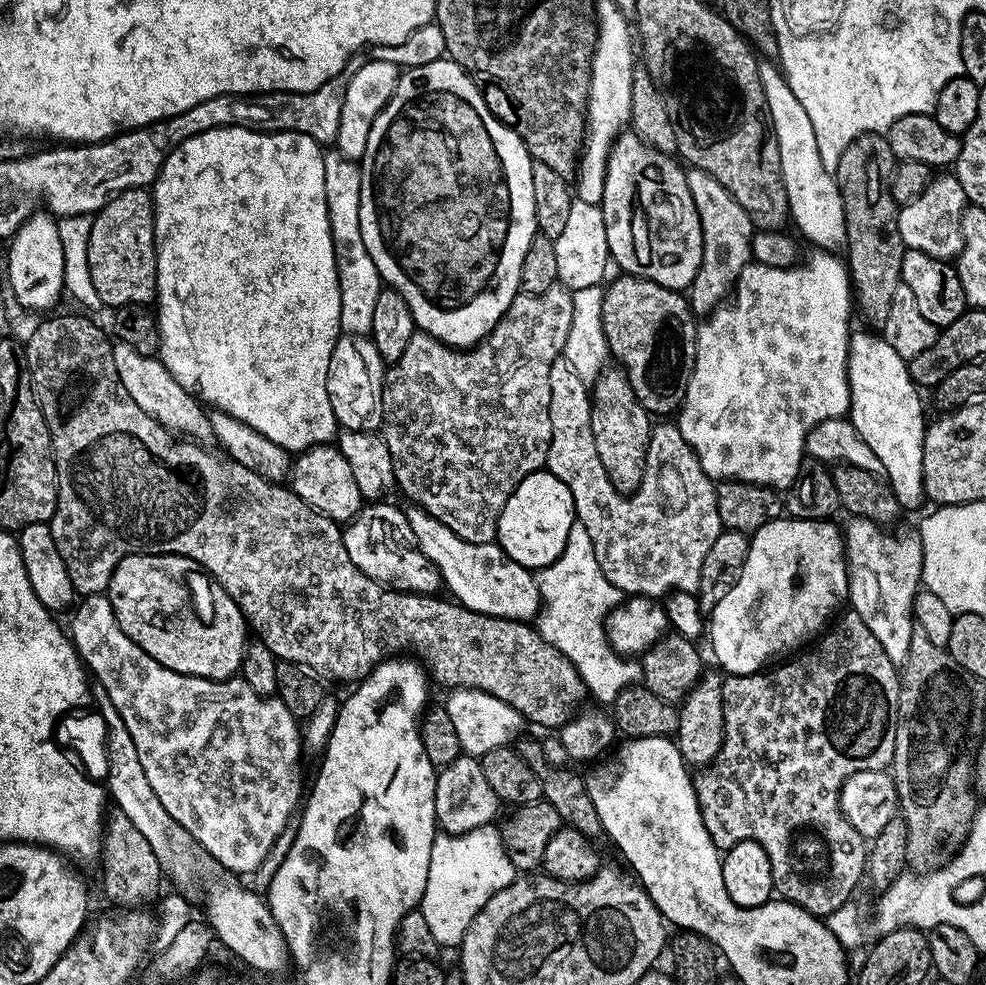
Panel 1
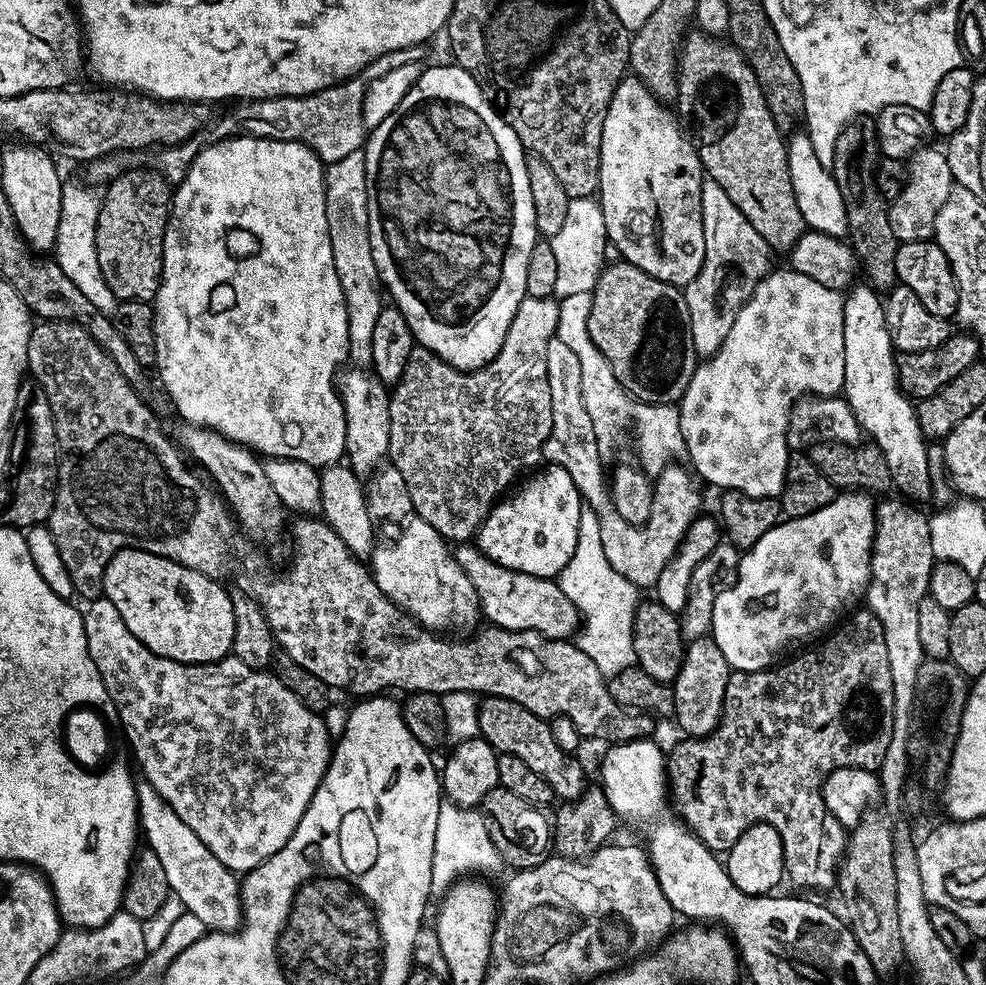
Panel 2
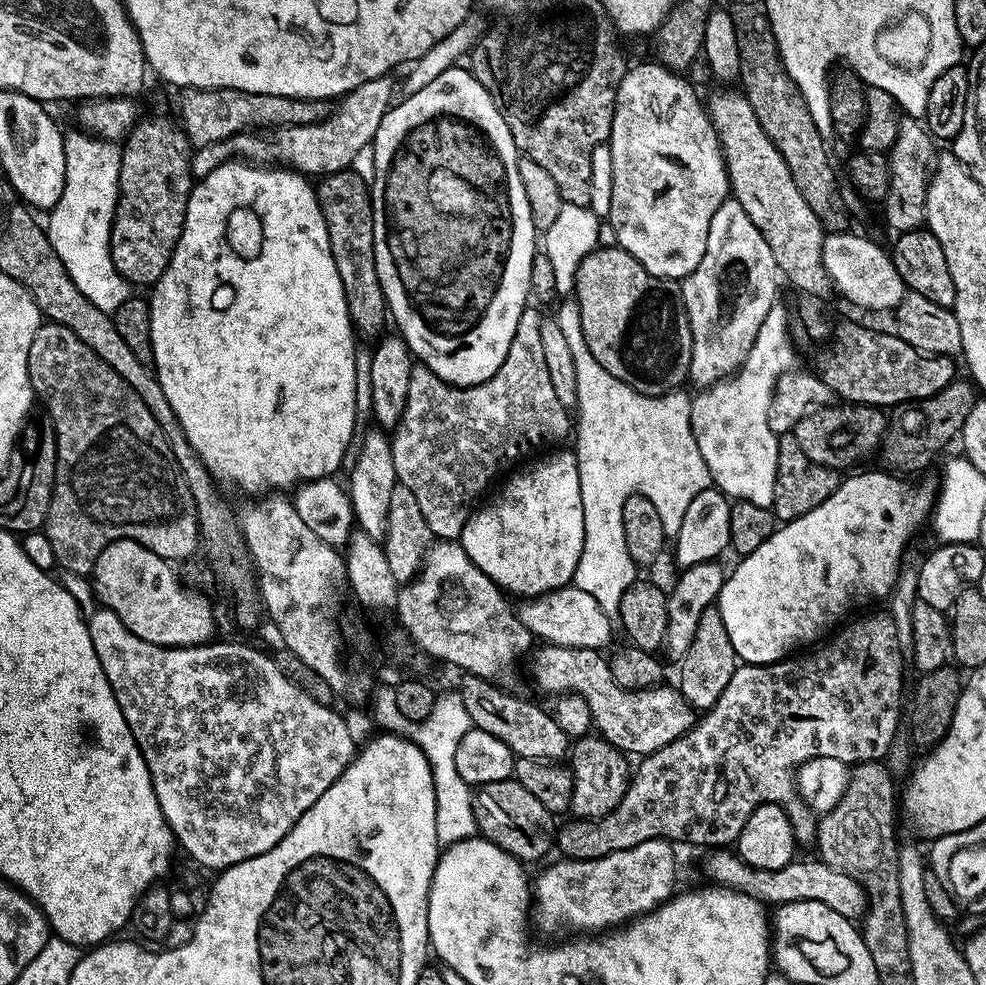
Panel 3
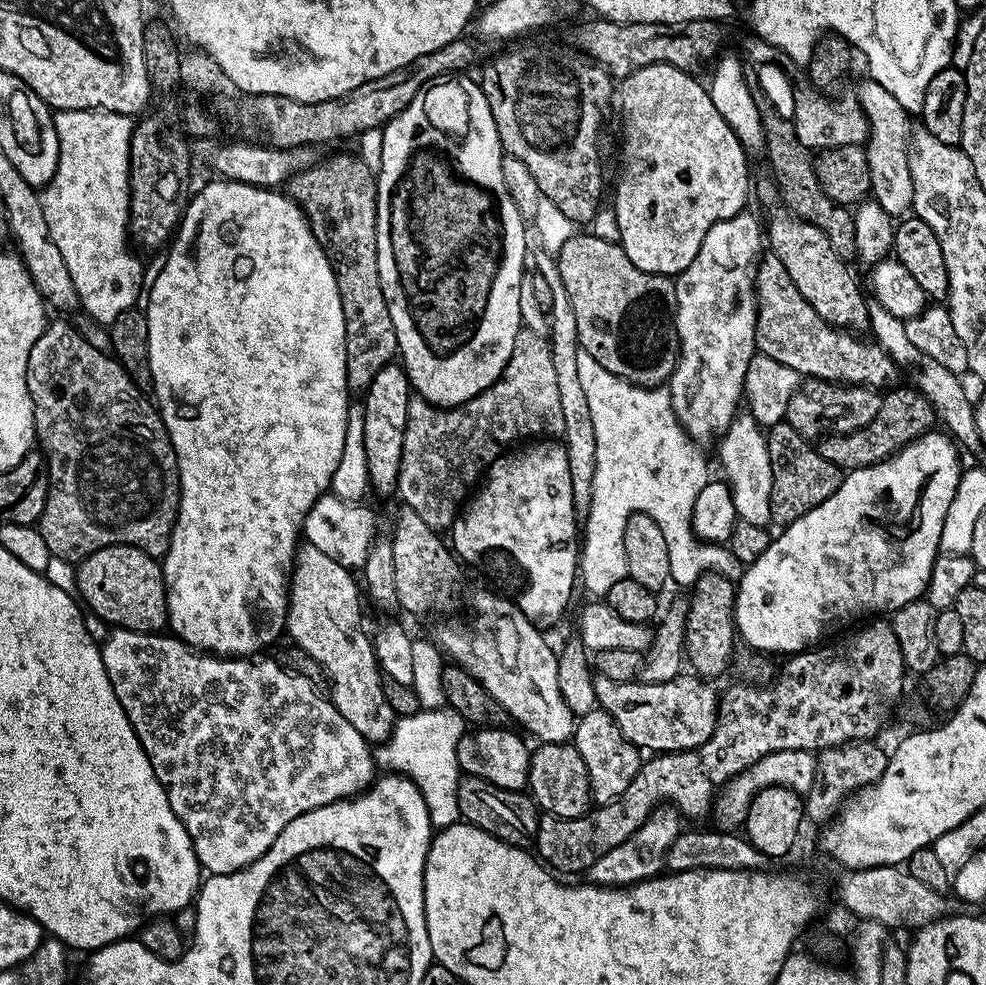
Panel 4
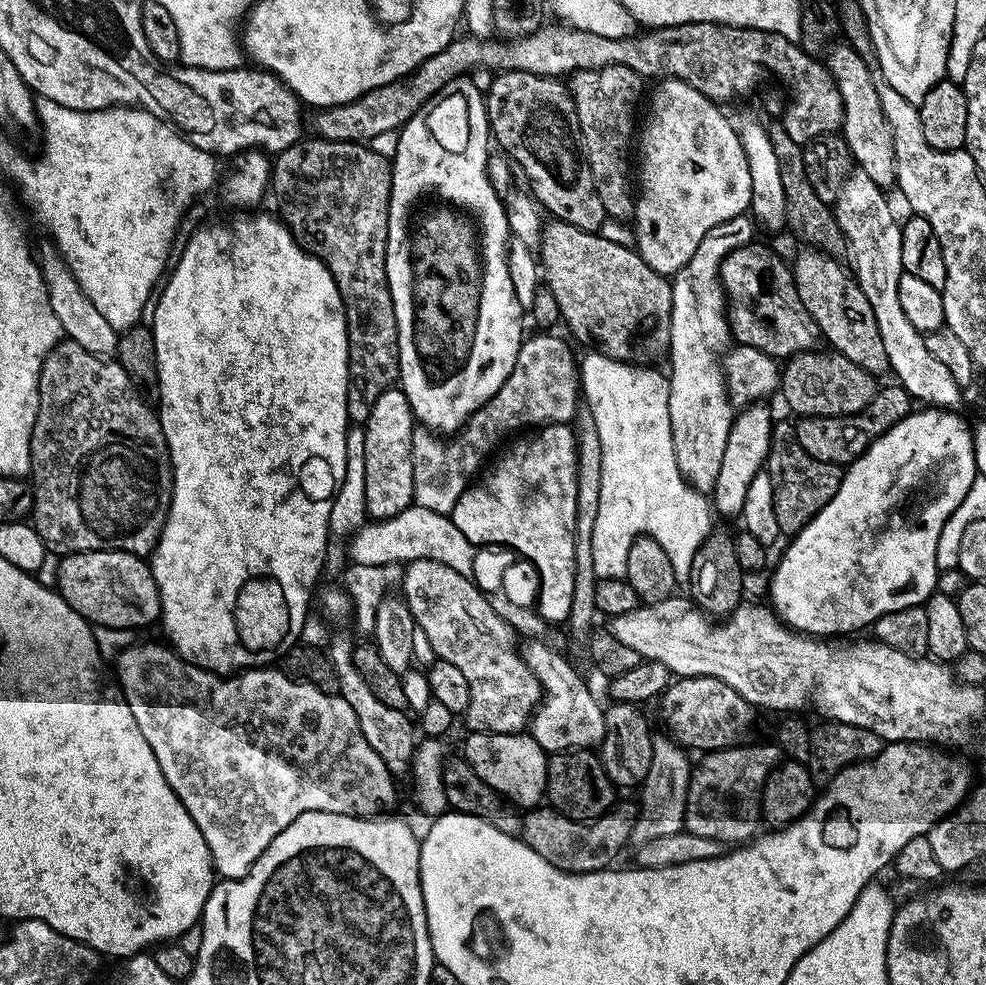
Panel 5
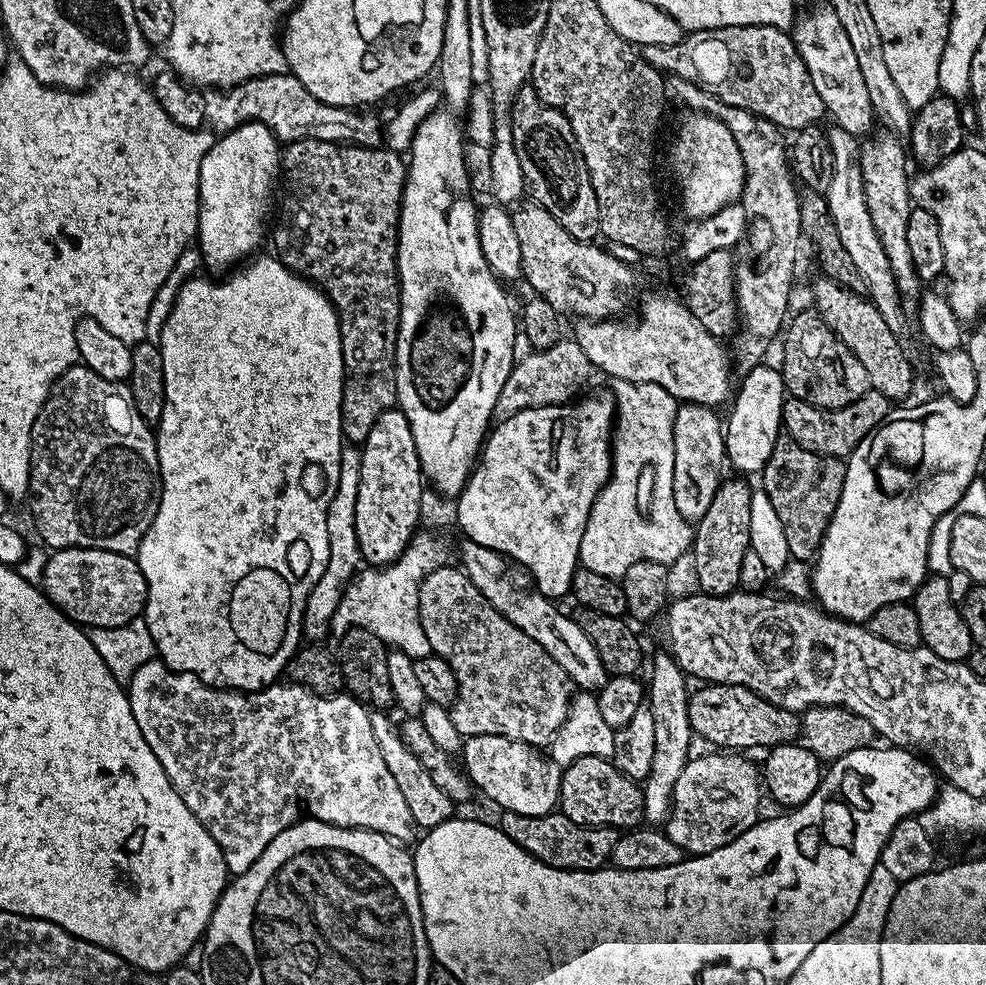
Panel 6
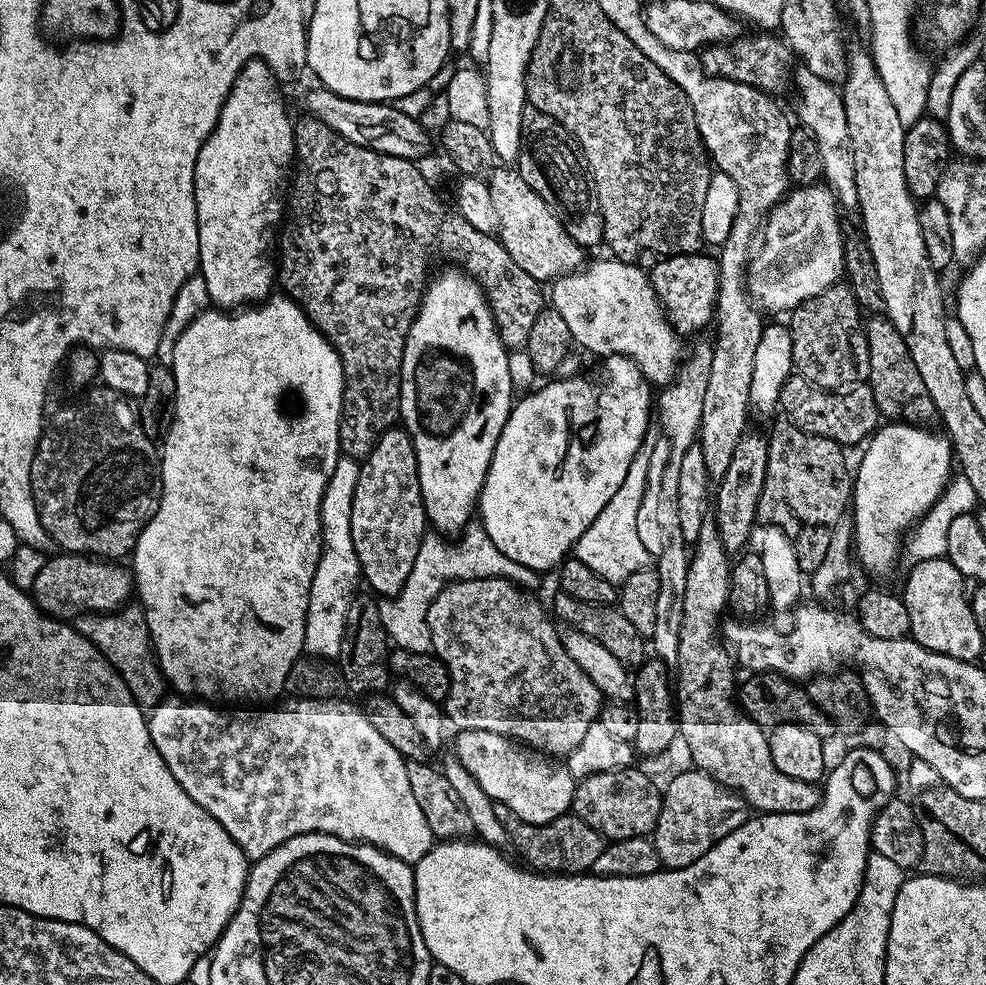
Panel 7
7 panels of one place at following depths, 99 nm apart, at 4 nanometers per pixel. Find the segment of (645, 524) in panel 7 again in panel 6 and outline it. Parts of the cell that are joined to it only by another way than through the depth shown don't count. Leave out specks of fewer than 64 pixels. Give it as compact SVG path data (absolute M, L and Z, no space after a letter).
M661 650L653 660L651 657L650 668L651 664L652 681L649 679L646 684L646 703L654 714L654 748L650 774L643 780L642 787L645 821L649 825L660 826L667 820L668 811L672 808L672 795L674 784L678 782L678 774L682 774L689 762L694 733L688 717L689 677L667 650Z

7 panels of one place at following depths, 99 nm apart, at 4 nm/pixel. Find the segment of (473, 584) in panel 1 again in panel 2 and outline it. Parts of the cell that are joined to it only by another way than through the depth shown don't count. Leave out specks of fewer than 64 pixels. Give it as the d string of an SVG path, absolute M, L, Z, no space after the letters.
M468 542L457 548L460 549L455 549L454 555L458 566L466 570L466 578L474 584L480 599L480 611L489 625L506 630L534 630L551 640L567 640L581 627L580 611L566 594L562 594L555 579L510 570L486 558L486 554Z

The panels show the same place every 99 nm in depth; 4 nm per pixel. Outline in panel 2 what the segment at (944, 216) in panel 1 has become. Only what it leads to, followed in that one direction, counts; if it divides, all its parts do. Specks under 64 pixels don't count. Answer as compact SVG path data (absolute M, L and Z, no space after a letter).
M923 146L907 161L908 182L902 186L902 194L894 198L888 205L890 226L894 230L897 241L931 240L936 235L936 219L938 210L942 210L942 202L950 198L950 190L954 187L947 151L940 152L933 146Z

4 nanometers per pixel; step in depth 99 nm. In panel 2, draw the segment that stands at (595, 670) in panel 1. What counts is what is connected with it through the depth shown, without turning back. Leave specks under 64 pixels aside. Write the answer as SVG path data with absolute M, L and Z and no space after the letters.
M590 510L580 513L576 549L570 562L566 562L566 566L560 571L558 583L562 594L566 594L566 598L570 598L570 602L574 602L574 606L580 611L582 627L574 643L582 650L582 654L586 654L586 658L590 658L590 662L594 662L594 666L598 666L598 670L606 678L633 667L636 655L632 627L636 607L642 596L635 584L622 578L622 574L618 574L618 570L614 570L610 562L606 562L598 518Z

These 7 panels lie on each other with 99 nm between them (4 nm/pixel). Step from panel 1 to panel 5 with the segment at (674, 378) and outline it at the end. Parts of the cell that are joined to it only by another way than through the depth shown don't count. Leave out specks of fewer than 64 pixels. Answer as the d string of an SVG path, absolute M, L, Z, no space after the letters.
M552 218L543 225L543 236L541 238L540 247L538 249L538 264L542 269L542 280L548 289L554 294L554 298L558 298L558 310L560 311L560 320L568 323L568 328L581 340L582 343L588 344L589 349L606 354L615 360L623 360L630 364L638 364L641 366L651 365L656 362L660 355L668 352L668 343L670 342L670 322L672 321L672 286L669 277L658 274L654 270L650 270L650 266L646 266L635 247L627 248L624 244L619 244L616 240L604 236L600 232L587 232L586 230L578 230L578 226L570 226L566 222Z

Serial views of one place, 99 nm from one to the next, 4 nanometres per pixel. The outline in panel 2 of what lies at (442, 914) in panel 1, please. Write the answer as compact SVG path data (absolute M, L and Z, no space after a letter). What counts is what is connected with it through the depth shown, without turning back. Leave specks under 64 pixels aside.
M441 803L438 814L438 830L434 830L434 858L432 859L432 890L443 894L463 877L463 872L496 872L502 868L502 861L494 842L490 842L490 834L486 830L486 822L479 811L471 808L458 808L454 804Z

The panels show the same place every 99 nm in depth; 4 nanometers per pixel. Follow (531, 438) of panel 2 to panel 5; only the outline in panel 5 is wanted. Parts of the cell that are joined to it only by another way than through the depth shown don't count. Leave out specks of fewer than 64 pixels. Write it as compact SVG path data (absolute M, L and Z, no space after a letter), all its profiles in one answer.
M552 334L540 335L544 336L529 335L521 343L514 370L510 370L510 378L502 382L498 394L491 396L474 412L459 432L444 439L438 438L437 433L423 426L412 431L410 462L414 464L412 498L415 504L443 516L451 514L458 498L469 488L474 477L511 432L519 428L532 430L546 424L573 423L580 400L577 361L576 364L572 361L571 350L558 337L548 336Z

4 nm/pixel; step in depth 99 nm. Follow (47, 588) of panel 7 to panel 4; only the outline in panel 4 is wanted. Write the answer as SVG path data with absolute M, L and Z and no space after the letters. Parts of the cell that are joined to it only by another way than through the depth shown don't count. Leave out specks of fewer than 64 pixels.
M111 544L79 561L77 568L80 569L76 572L77 589L75 588L75 591L78 593L83 607L91 615L102 618L105 624L128 628L131 632L154 633L159 633L167 625L168 594L164 590L164 570L158 563L157 557L148 556L140 548L129 544Z

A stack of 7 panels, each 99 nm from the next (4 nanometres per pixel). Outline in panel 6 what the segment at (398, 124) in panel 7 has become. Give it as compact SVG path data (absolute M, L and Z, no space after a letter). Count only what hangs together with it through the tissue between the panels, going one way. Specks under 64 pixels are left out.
M165 70L152 82L153 95L172 121L183 128L200 130L208 127L223 134L238 125L261 123L281 143L298 140L351 143L357 147L377 148L384 140L384 124L368 110L334 107L310 94L306 86L289 72L256 76L232 89L200 89L186 85L175 73Z

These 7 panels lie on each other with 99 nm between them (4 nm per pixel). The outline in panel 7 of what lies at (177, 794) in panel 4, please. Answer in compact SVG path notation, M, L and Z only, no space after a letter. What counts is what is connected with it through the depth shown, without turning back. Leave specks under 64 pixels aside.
M200 698L168 699L161 699L160 703L147 713L150 738L154 742L158 754L162 754L170 774L174 774L178 786L182 786L182 790L186 790L186 794L190 794L190 798L194 798L194 802L198 802L198 806L202 806L202 810L206 810L206 814L210 814L220 823L222 830L226 830L226 834L230 834L230 838L234 838L234 842L243 850L249 861L261 860L263 856L270 854L270 850L274 850L282 842L307 832L325 832L343 840L372 844L375 848L381 848L383 852L388 852L394 858L413 866L432 849L434 837L430 830L430 822L426 822L426 814L422 814L422 810L418 807L418 801L415 800L414 793L410 790L408 764L400 752L394 750L394 746L390 746L390 742L386 742L386 738L382 738L382 734L378 734L378 730L374 730L367 715L361 709L359 712L354 705L347 704L347 699L288 698L285 704L280 704L277 708L268 708L265 712L252 712L249 716L236 716L233 720L228 716L220 716L219 710L216 709L219 707L215 703L205 702Z

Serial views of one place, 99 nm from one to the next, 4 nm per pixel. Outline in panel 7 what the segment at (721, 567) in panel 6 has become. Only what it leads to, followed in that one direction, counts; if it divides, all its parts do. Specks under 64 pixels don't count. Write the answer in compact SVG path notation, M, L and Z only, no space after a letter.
M749 430L738 442L726 474L715 485L714 519L718 526L718 534L722 538L722 546L729 554L739 553L745 547L743 544L752 536L752 527L758 524L762 486L766 482L767 461L767 439L763 435L760 437L755 430Z

